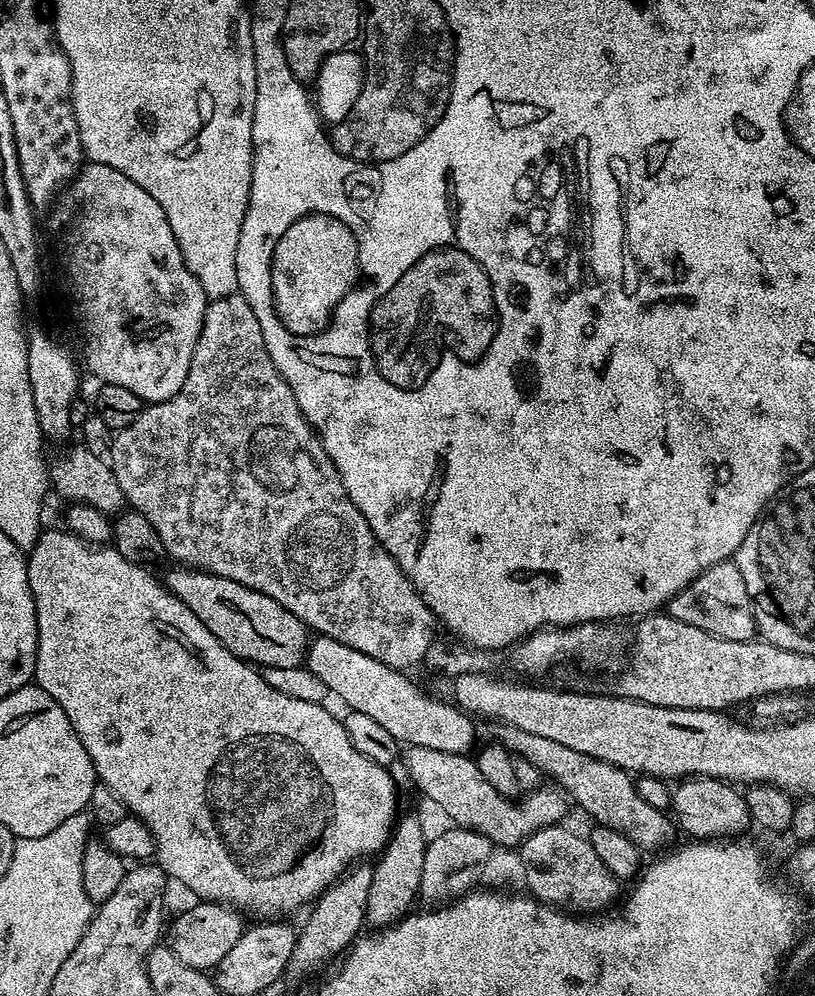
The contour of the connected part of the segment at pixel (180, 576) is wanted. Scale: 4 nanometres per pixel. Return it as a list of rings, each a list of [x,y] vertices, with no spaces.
[[[172,566],[162,576],[164,587],[169,588],[190,610],[198,622],[233,652],[238,659],[251,662],[261,669],[298,668],[305,663],[310,643],[310,632],[294,614],[279,605],[274,598],[250,589],[246,585],[219,577],[218,574]]]

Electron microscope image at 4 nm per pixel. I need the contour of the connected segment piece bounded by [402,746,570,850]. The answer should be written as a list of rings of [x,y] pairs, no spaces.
[[[418,746],[408,748],[403,753],[402,762],[403,758],[413,786],[430,803],[437,804],[452,819],[449,821],[455,827],[469,828],[482,834],[497,849],[519,849],[525,838],[538,829],[559,825],[563,821],[560,819],[568,812],[568,804],[570,806],[569,795],[559,786],[525,791],[521,800],[498,794],[498,790],[486,782],[471,755],[445,754],[443,750],[426,750],[426,746]]]

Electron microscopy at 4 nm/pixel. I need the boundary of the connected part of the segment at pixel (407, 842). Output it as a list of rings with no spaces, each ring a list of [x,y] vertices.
[[[401,815],[397,819],[384,851],[379,853],[373,867],[373,881],[366,900],[365,918],[373,929],[383,930],[395,926],[413,911],[422,886],[422,866],[426,862],[429,837],[416,816]]]

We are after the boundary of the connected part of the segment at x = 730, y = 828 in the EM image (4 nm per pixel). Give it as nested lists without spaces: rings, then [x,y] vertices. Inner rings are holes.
[[[702,776],[685,778],[675,785],[670,796],[671,811],[676,811],[674,815],[675,823],[679,831],[685,832],[685,837],[693,841],[710,840],[713,842],[724,842],[729,838],[740,838],[745,835],[744,831],[750,827],[750,817],[745,800],[745,793],[737,785],[726,780],[710,780]]]

